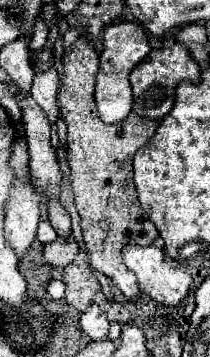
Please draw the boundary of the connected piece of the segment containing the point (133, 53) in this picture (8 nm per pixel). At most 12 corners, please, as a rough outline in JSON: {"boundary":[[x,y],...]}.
{"boundary":[[136,22],[104,30],[96,106],[106,124],[132,110],[130,70],[148,56]]}

